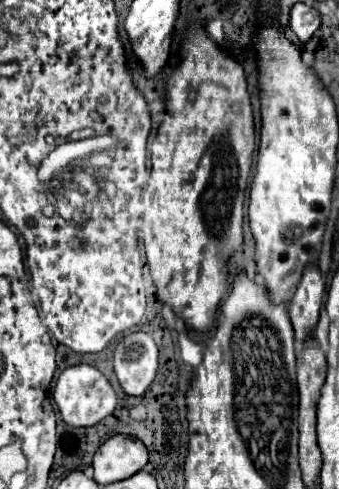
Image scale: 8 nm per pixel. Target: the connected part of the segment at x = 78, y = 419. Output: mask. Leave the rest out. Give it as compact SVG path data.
M81 363L81 365L73 365L73 367L65 369L59 375L57 385L53 389L53 401L57 403L61 417L67 425L71 425L71 427L93 427L99 421L103 421L107 415L113 413L113 409L117 405L117 395L101 371L97 371L91 365Z

